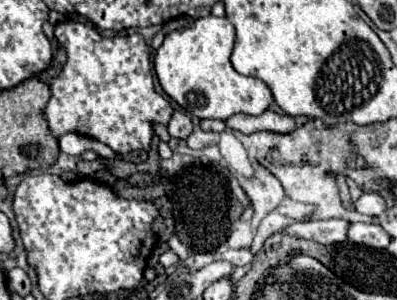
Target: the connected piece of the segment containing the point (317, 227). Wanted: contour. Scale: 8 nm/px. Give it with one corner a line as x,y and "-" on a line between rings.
315,219
309,223
293,223
285,229
285,233
297,233
303,239
313,239
321,245
337,245
347,241
349,223
343,219

